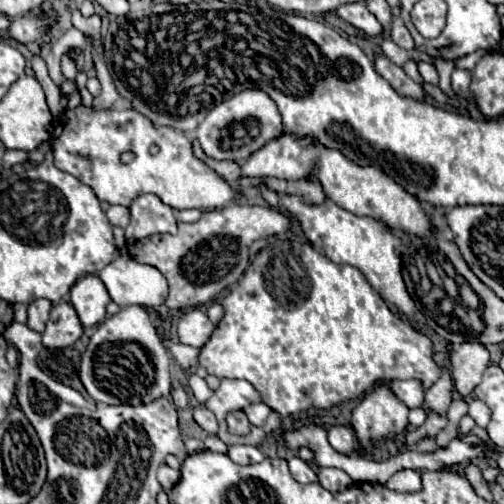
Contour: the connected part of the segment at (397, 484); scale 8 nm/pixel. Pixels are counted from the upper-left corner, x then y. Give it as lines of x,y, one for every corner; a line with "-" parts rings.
399,471
399,473
395,473
391,479
389,479
389,483
387,483
387,487
389,489
393,489
393,491
401,491
401,493
413,493
413,491
419,491
421,489
421,483
419,483
419,473
409,473
409,471

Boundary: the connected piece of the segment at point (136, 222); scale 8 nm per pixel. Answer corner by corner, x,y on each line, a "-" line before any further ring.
141,195
137,197
131,207
131,223
125,229
125,237
129,241
143,239
155,233
173,233
177,231
175,213
171,207
163,205
157,195

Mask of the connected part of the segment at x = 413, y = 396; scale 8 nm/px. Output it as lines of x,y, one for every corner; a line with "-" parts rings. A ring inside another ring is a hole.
407,379
407,381
391,381
389,389
393,391
393,395
397,395
397,399
401,399
409,409
417,409
423,403
423,387
419,381
415,379

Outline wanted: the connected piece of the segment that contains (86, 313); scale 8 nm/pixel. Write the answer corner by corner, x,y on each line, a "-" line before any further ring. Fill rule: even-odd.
83,277
71,289
69,303
75,307
83,327
95,327
105,319
105,307
111,301
105,285
97,277

